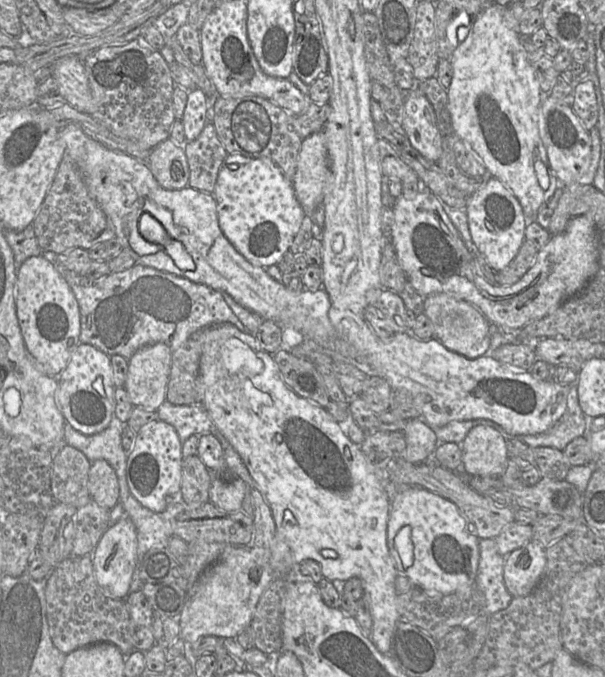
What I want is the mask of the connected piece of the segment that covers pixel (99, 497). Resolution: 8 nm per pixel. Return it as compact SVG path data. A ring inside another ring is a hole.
M104 459L91 462L88 475L91 498L104 508L112 508L119 502L119 484L115 470Z

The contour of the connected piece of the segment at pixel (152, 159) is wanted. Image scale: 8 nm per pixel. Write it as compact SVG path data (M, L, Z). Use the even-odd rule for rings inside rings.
M166 139L150 152L146 161L158 184L167 190L188 186L189 166L183 146Z

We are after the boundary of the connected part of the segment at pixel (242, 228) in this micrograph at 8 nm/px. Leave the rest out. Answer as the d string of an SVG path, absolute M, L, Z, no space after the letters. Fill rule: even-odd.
M228 154L224 160L223 165L221 166L215 187L213 190L214 198L216 200L216 211L218 216L219 227L227 239L233 244L233 246L250 262L253 264L267 268L271 265L276 265L279 260L282 258L283 254L290 250L290 246L293 242L295 235L297 234L301 221L305 216L305 213L296 198L295 191L292 185L292 181L288 180L280 170L280 168L271 160L267 158L252 158L244 156L242 154Z

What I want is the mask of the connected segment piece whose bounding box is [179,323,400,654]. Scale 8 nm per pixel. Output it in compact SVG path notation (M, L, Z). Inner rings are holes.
M220 324L206 327L202 332L202 351L199 360L198 394L200 402L207 410L216 428L236 450L251 477L260 487L265 502L271 509L276 524L275 539L269 548L254 548L250 546L228 546L219 559L209 566L199 577L187 595L186 602L179 615L180 638L187 644L192 644L200 637L215 636L219 638L236 638L237 635L250 625L257 603L273 578L284 578L292 568L304 560L314 560L320 567L323 577L329 581L347 581L359 578L364 589L364 596L369 604L373 621L371 641L381 654L390 654L391 640L395 627L400 620L397 610L397 593L395 578L397 571L388 551L386 528L390 512L390 502L381 480L374 474L374 468L367 462L361 452L360 445L353 443L344 434L334 418L317 403L312 403L306 398L298 396L283 381L273 353L263 350L252 333L242 332L232 324Z

